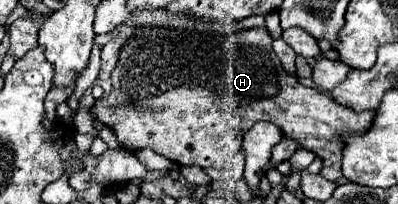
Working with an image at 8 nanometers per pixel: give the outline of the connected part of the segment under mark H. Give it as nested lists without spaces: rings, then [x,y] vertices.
[[[135,27],[135,35],[127,39],[127,43],[121,47],[117,67],[111,73],[113,91],[105,99],[99,99],[95,103],[93,113],[101,123],[113,129],[125,149],[139,151],[149,147],[179,165],[199,165],[203,169],[223,169],[225,161],[241,149],[243,135],[257,121],[271,121],[281,127],[285,137],[297,137],[297,141],[301,141],[301,147],[321,157],[321,175],[329,181],[337,181],[341,177],[339,137],[345,133],[363,133],[371,125],[375,111],[355,113],[349,107],[337,105],[325,91],[303,87],[295,75],[289,75],[283,69],[279,57],[271,49],[271,43],[273,39],[265,27],[233,33],[233,49],[231,37],[223,33],[191,33],[165,27]]]

